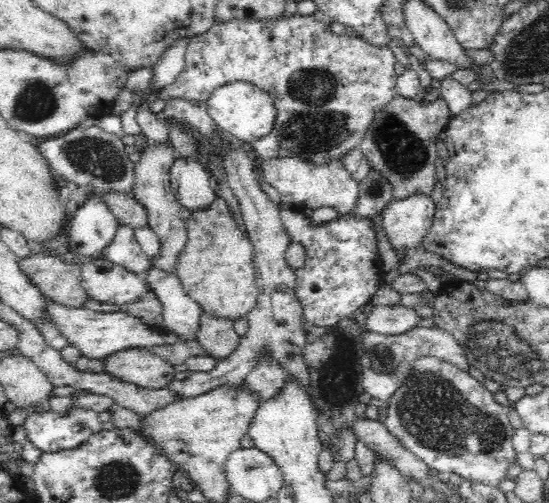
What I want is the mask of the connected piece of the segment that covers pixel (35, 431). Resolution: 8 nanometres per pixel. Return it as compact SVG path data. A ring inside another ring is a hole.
M72 407L68 415L50 410L34 412L24 421L26 439L43 453L75 449L102 430L103 423L96 411Z

